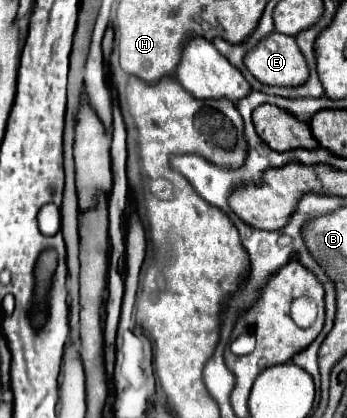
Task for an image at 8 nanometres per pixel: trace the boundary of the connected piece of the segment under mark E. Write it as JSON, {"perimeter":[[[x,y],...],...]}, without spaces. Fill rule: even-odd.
{"perimeter":[[[271,33],[261,39],[243,59],[249,73],[265,85],[295,87],[307,81],[307,63],[295,43],[295,37]]]}

